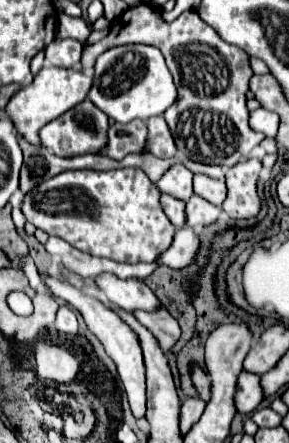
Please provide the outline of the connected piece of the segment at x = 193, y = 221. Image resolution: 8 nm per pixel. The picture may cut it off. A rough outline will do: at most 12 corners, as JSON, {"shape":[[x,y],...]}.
{"shape":[[199,195],[187,203],[187,225],[211,225],[221,209]]}

